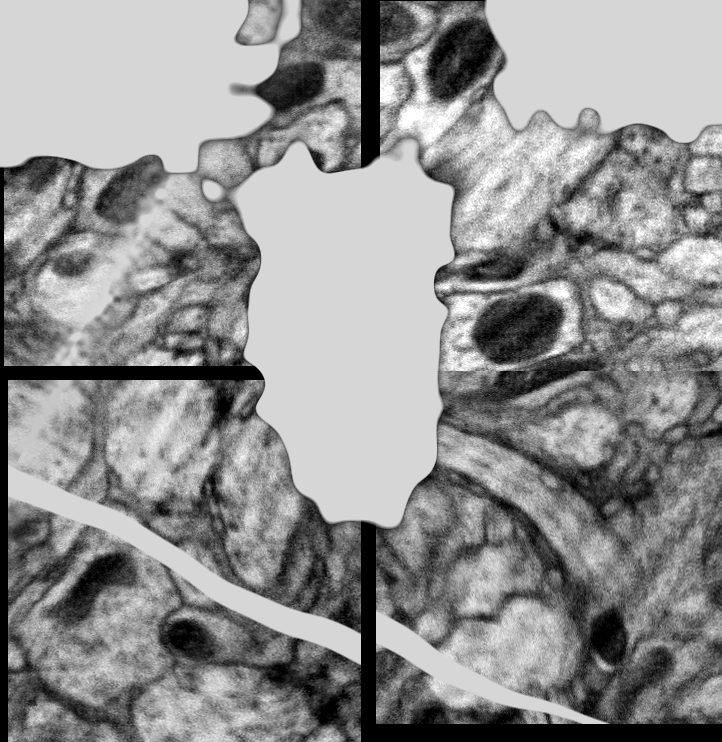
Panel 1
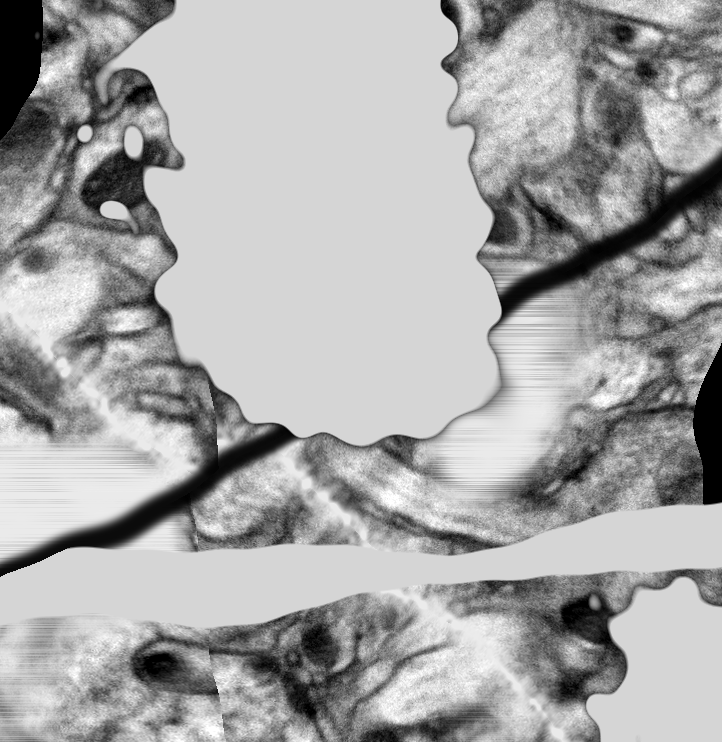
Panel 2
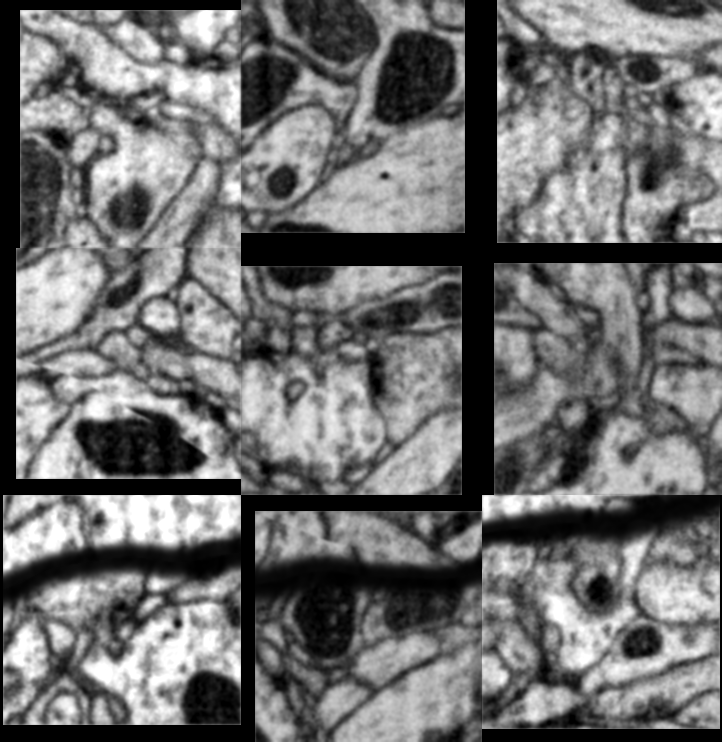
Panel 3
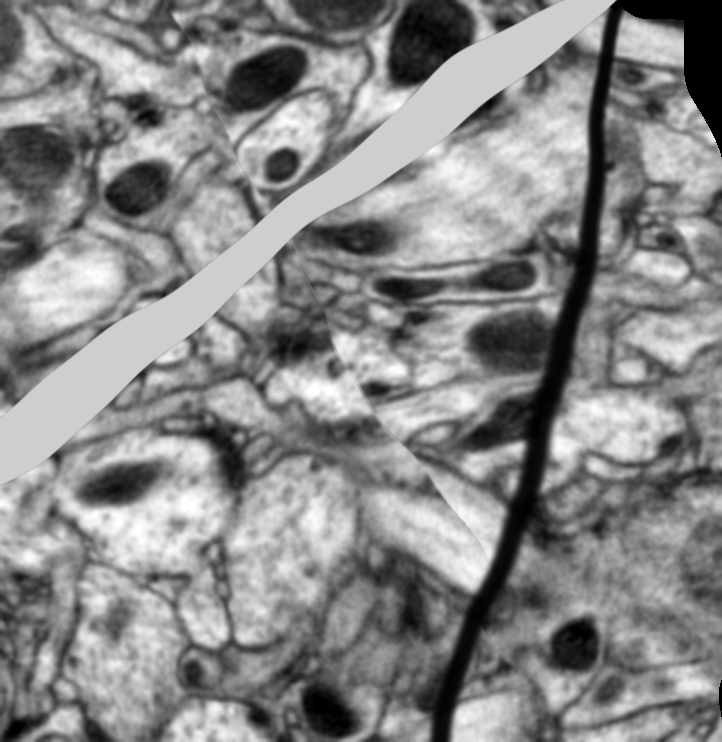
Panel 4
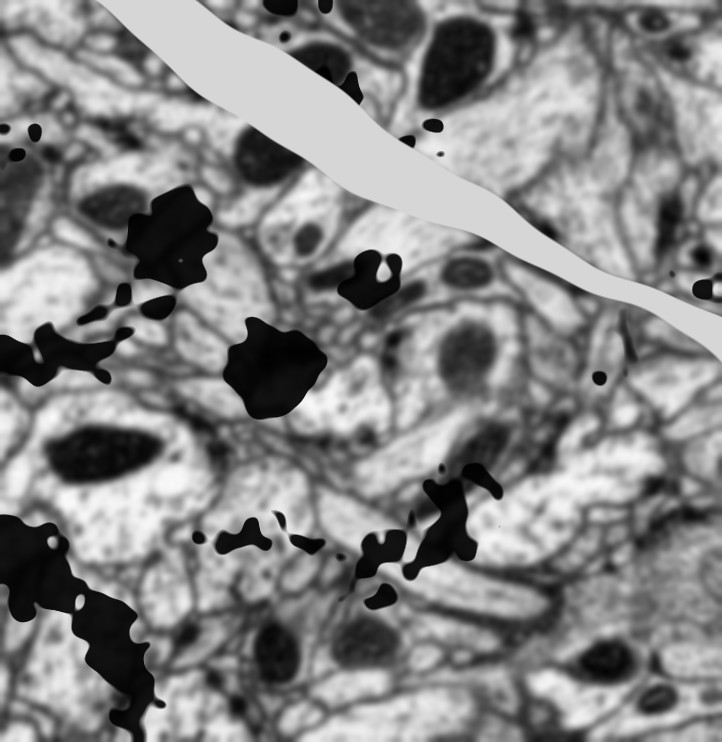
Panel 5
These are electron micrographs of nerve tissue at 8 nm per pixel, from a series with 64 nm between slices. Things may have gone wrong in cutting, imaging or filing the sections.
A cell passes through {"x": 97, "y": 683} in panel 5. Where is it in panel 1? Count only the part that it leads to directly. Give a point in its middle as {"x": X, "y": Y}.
{"x": 91, "y": 632}

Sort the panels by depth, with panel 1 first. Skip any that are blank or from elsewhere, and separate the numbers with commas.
1, 2, 4, 5, 3

